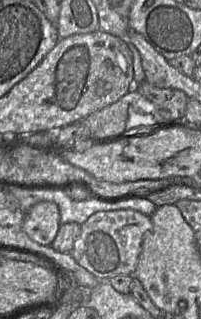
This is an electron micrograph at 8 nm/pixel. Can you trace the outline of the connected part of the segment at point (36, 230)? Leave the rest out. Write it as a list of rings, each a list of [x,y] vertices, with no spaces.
[[[39,202],[26,212],[22,229],[42,246],[50,246],[60,227],[59,208],[52,202]]]

